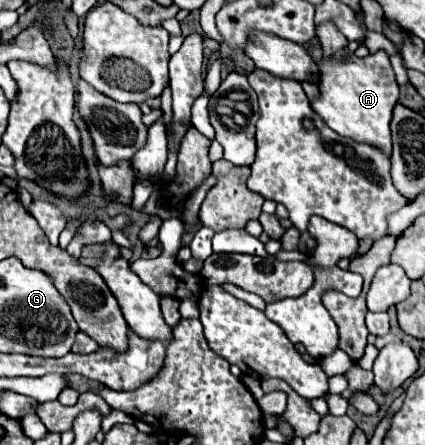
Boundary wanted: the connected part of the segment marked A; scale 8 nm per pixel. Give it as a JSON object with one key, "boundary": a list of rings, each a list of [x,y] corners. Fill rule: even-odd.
{"boundary":[[[315,48],[309,52],[313,60],[319,64],[319,92],[321,96],[311,102],[313,110],[325,120],[329,128],[337,134],[351,138],[355,142],[367,142],[373,148],[381,150],[385,156],[391,156],[391,112],[399,98],[399,86],[395,82],[395,72],[391,68],[387,52],[379,50],[365,58],[349,56],[341,52],[333,56],[333,60],[323,60],[321,50]]]}

